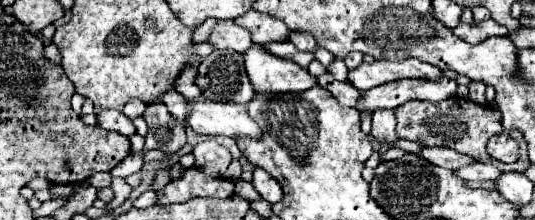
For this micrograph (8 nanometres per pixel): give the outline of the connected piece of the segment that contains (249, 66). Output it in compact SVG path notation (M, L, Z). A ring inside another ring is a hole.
M254 44L250 52L244 52L244 64L248 78L258 94L286 94L304 92L316 86L316 78L308 74L302 66L270 56Z

